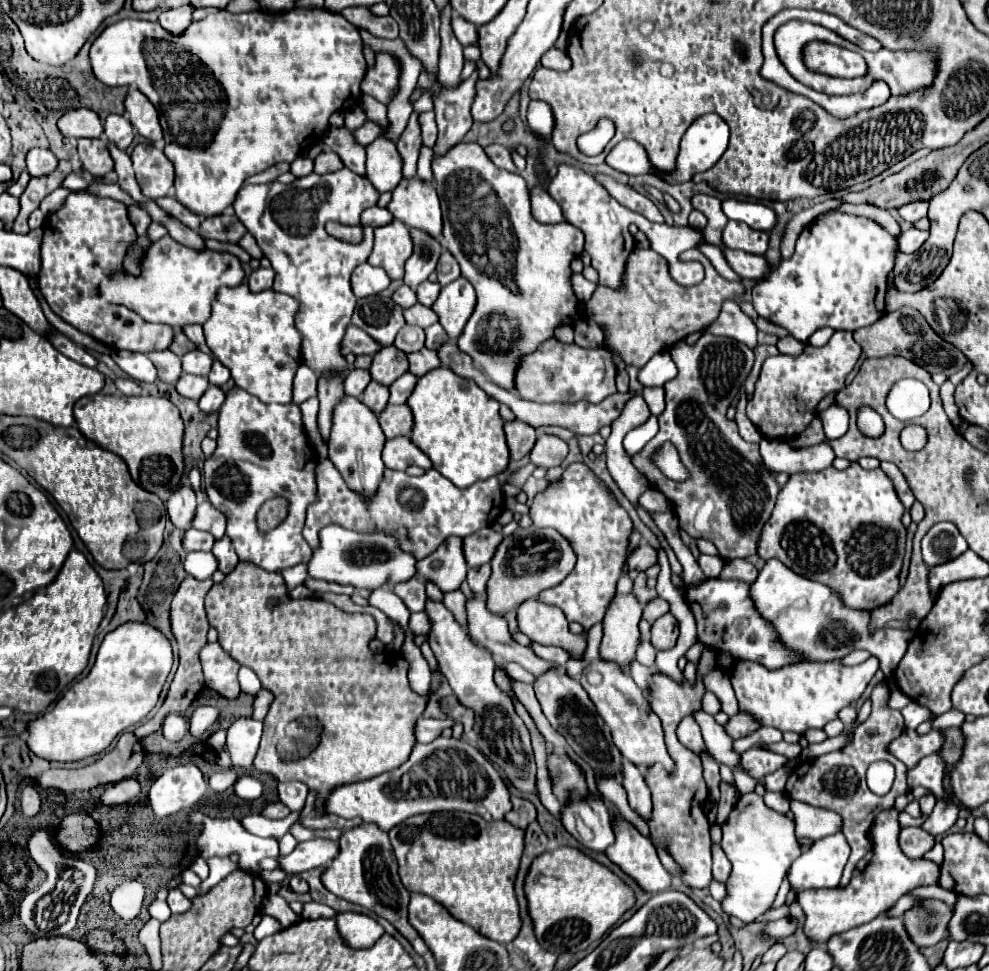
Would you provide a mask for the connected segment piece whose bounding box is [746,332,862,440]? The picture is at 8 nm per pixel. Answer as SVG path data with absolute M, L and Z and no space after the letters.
M834 332L826 346L806 346L800 356L768 356L762 364L754 396L746 406L748 418L764 438L792 440L814 418L816 404L830 392L844 388L844 378L850 374L860 354L862 350L854 342L852 332Z

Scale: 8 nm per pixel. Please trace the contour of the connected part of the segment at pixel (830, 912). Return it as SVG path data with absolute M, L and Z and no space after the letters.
M894 808L880 812L872 824L872 838L874 838L872 850L858 862L850 884L846 888L820 888L820 890L800 892L798 904L806 914L804 932L812 942L824 944L834 934L846 932L850 928L874 920L908 890L922 884L936 884L938 866L934 862L926 858L910 860L902 854L898 841L900 830L898 812Z

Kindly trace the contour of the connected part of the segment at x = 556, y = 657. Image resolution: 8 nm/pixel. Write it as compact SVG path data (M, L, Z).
M532 642L530 648L532 648L532 652L534 652L536 656L540 656L540 658L544 658L544 660L548 660L548 662L556 662L556 664L560 664L560 666L564 666L564 664L568 662L568 654L564 654L564 650L556 648L556 646L540 646L540 644Z

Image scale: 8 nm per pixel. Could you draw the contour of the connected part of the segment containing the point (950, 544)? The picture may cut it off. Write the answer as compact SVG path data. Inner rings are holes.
M950 522L934 524L922 540L922 556L928 566L958 558L964 550L968 550L968 544L960 536L960 532L956 532L956 526L952 526Z

